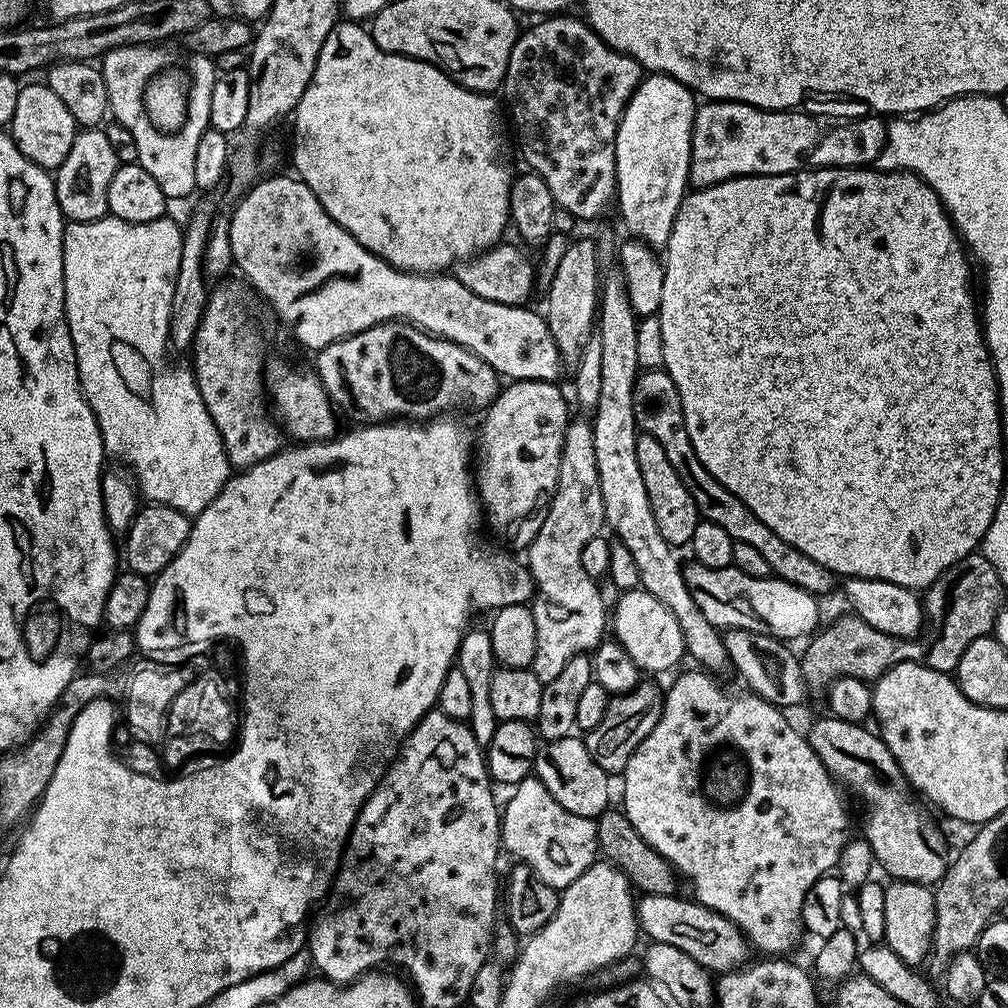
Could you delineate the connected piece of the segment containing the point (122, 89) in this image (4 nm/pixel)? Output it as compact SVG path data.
M163 43L131 44L110 50L102 57L102 71L106 82L108 106L115 123L126 126L138 146L138 163L162 186L162 194L176 202L197 191L194 182L194 157L198 141L210 126L210 97L218 69L213 57L189 52L183 46L164 48Z

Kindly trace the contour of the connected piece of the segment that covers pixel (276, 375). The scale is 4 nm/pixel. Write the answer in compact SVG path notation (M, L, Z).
M269 359L264 366L264 383L270 397L271 411L281 429L293 436L293 441L313 444L319 440L331 440L337 435L337 409L315 371L295 368L288 360Z

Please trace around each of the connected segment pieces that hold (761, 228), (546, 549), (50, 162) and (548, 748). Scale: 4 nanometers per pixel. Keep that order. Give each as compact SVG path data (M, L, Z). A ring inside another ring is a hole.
M861 166L861 167L859 167L859 168L808 168L808 169L807 169L807 170L801 170L801 171L799 171L799 172L791 172L791 173L790 173L790 174L778 174L778 175L777 175L777 176L739 176L739 177L738 177L738 178L734 178L734 179L733 179L733 180L727 180L727 181L726 181L726 182L718 182L718 183L717 183L717 184L715 184L715 185L714 185L714 186L710 186L710 187L709 187L709 188L697 188L697 189L695 189L695 190L692 190L692 191L689 191L689 192L688 192L688 193L687 193L687 195L685 195L685 198L684 198L684 201L682 201L682 203L681 203L681 204L680 204L680 209L679 209L679 210L678 210L678 214L677 214L677 215L676 215L676 217L675 217L675 218L674 218L674 226L673 226L673 227L672 227L672 233L671 233L671 234L670 234L670 238L669 238L669 239L668 239L668 242L667 242L667 245L666 245L666 251L665 251L665 252L664 252L664 253L663 253L663 256L662 256L662 259L663 259L663 261L664 261L664 281L663 281L663 282L662 282L662 306L661 306L661 307L660 307L660 310L659 310L659 313L658 313L658 315L659 315L659 318L660 318L660 325L661 325L661 326L662 326L662 354L663 354L663 355L664 355L664 366L663 366L663 369L664 369L664 371L666 371L666 372L668 372L668 373L669 373L669 374L670 374L670 378L674 378L674 386L678 386L678 394L679 394L679 395L680 395L680 397L681 397L681 398L682 398L682 410L683 410L683 411L684 411L684 417L685 417L685 418L686 418L686 430L687 430L687 431L688 431L688 433L689 433L689 434L690 434L690 442L694 442L694 454L695 454L695 455L696 455L696 457L697 457L697 458L698 458L698 459L699 459L699 460L700 460L700 461L701 461L701 462L702 462L702 466L706 466L706 470L710 470L710 474L714 474L714 478L718 478L718 482L719 482L719 483L720 483L720 484L721 484L721 485L722 485L722 486L726 486L726 490L730 490L730 494L734 494L734 495L735 495L735 496L740 496L740 497L741 497L741 498L742 498L742 502L746 502L746 503L747 503L747 504L748 504L748 505L749 505L749 506L750 506L750 510L754 510L754 511L755 511L755 512L756 512L756 516L757 516L757 517L758 517L758 518L762 518L762 522L766 522L766 526L770 526L770 530L774 530L774 534L778 534L778 538L782 538L782 539L783 539L783 540L785 540L785 541L786 541L786 542L790 542L790 546L794 546L794 547L795 547L795 548L797 548L797 549L798 549L798 550L802 550L802 554L806 554L806 555L807 555L807 556L809 556L809 557L810 557L810 558L814 558L814 562L818 562L818 563L819 563L819 564L821 564L821 565L822 565L822 566L826 566L826 567L827 567L827 568L828 568L828 569L829 569L829 570L830 570L830 571L831 571L831 572L834 572L834 573L837 573L837 574L839 574L839 575L840 575L840 576L841 576L841 577L844 577L844 578L851 578L851 577L853 577L853 576L865 576L865 577L866 577L866 578L878 578L878 579L879 579L879 580L885 580L885 581L886 581L886 582L894 582L894 583L895 583L895 584L897 584L897 585L898 585L898 586L902 586L902 587L903 587L903 588L911 588L911 589L915 589L915 588L917 588L917 589L920 589L920 590L927 590L927 588L929 588L929 587L930 587L930 585L932 585L932 584L933 584L933 582L935 582L935 581L936 581L936 580L937 580L937 579L938 579L938 577L939 577L939 576L940 576L940 575L941 575L941 574L943 574L943 573L944 573L944 572L945 572L945 571L946 571L946 570L947 570L947 568L949 568L949 567L950 567L950 566L954 566L954 565L955 565L955 564L956 564L956 563L958 563L958 561L960 561L960 560L961 560L961 559L962 559L962 558L966 558L966 557L967 557L967 556L971 556L971 555L973 555L973 553L975 553L975 552L976 552L976 551L977 551L977 549L979 549L979 548L980 548L980 547L981 547L981 544L982 544L982 541L983 541L983 539L984 539L984 535L985 535L985 534L986 534L986 530L987 530L987 529L988 529L988 527L989 527L989 526L990 526L990 522L991 522L991 521L992 521L992 515L994 515L994 513L995 513L995 512L996 512L996 507L997 507L997 506L998 506L998 502L999 502L999 501L1000 501L1000 490L1001 490L1001 488L1003 488L1003 487L1005 487L1005 484L1006 484L1006 480L1004 480L1004 440L1006 440L1006 433L1005 433L1005 432L1004 432L1004 431L1003 431L1003 430L1002 430L1002 429L1000 429L1000 391L999 391L999 390L998 390L998 386L997 386L997 385L996 385L996 369L995 369L995 367L994 367L994 362L993 362L993 361L992 361L992 359L991 359L991 358L990 358L990 354L989 354L989 353L988 353L988 347L987 347L987 346L986 346L986 342L985 342L985 341L984 341L984 338L985 338L985 334L984 334L984 330L983 330L983 327L982 327L982 316L981 316L981 313L980 313L980 312L979 312L979 311L978 311L978 300L977 300L977 308L976 308L976 300L975 300L975 298L974 298L974 297L972 297L972 284L971 284L971 282L970 282L970 281L968 281L968 264L969 264L969 265L970 265L970 256L969 256L969 253L968 253L968 252L967 252L967 251L966 251L966 249L965 249L965 247L964 247L964 245L963 245L963 243L962 243L962 241L961 241L961 239L960 239L960 237L959 237L959 235L958 235L958 233L957 233L957 230L956 230L956 227L955 227L955 226L953 226L953 224L952 224L952 220L951 220L951 219L950 219L950 217L949 217L949 216L948 216L948 212L947 212L947 210L945 210L945 208L944 208L944 203L943 203L943 202L941 202L941 200L940 200L940 199L939 199L939 198L938 198L938 194L937 194L937 193L936 193L936 192L935 192L935 190L933 190L933 188L932 188L932 187L931 187L931 186L929 186L929 184L928 184L928 183L927 183L927 182L926 182L926 181L925 181L925 180L924 180L924 179L922 179L922 178L921 178L921 176L915 176L915 175L914 175L914 174L913 174L913 173L912 173L912 172L905 172L905 171L903 171L903 170L901 170L901 171L898 171L898 172L881 172L881 171L879 171L879 170L877 170L877 169L876 169L876 168L875 168L875 167L872 167L872 166Z
M569 419L566 438L562 446L562 462L558 470L558 486L543 513L544 521L528 548L526 563L534 581L534 599L530 607L534 614L534 626L538 629L538 650L534 650L534 662L530 671L542 685L554 682L570 658L591 653L605 639L606 609L600 597L600 584L582 566L582 550L590 538L601 535L605 527L602 506L602 486L598 486L598 462L594 462L594 434L587 419Z
M47 83L27 84L21 87L18 94L18 106L14 110L14 118L10 125L12 141L39 168L55 170L66 162L66 154L70 154L70 146L74 146L74 138L78 131L75 118L66 110L62 98L48 88Z
M573 734L571 736L563 736L557 740L541 743L536 749L534 775L536 779L542 782L542 786L546 786L546 790L550 790L550 798L554 798L554 802L558 802L558 806L570 810L570 814L595 818L601 816L609 807L609 773L604 772L602 766L598 766L598 762L594 762L594 758L590 758L590 750L586 750L583 739L581 739L579 735Z

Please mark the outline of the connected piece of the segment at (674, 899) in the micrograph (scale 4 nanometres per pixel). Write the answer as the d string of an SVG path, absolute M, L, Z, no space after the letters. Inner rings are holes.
M680 894L674 896L641 895L636 901L636 918L639 931L643 935L645 932L649 936L647 938L649 941L666 946L678 946L678 950L690 954L690 958L694 958L703 968L707 968L713 974L723 974L731 972L733 968L741 967L749 959L747 956L748 952L750 953L750 945L748 939L744 937L743 930L722 914L696 903L691 898L683 900L682 896Z

